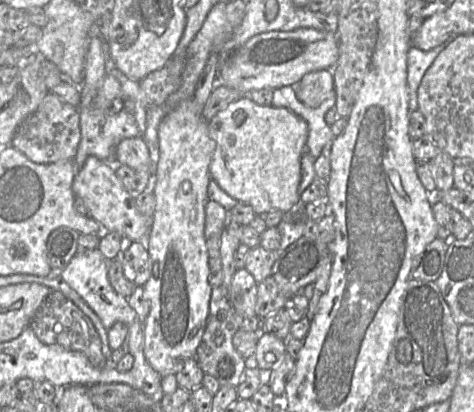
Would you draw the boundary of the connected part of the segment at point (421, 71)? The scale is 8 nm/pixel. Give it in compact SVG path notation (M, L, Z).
M458 34L450 35L447 40L429 51L423 51L410 45L407 53L407 85L409 93L409 110L418 110L418 88L421 80L438 54L443 51Z

